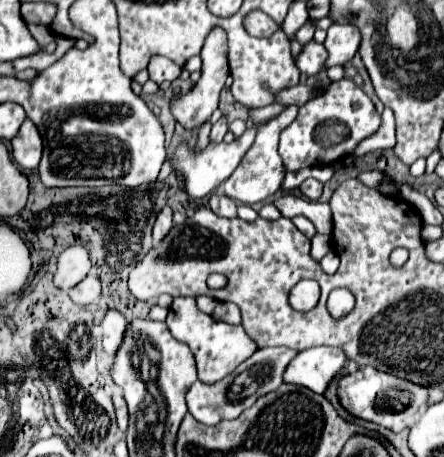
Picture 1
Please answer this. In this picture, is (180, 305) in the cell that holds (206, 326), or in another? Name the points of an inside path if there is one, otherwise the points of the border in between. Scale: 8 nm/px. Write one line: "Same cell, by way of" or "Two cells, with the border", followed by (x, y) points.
Same cell, by way of (190, 321)

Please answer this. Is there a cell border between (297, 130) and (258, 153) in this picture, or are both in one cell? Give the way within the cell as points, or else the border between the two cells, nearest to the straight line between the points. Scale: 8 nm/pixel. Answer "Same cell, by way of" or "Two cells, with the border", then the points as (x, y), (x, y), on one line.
Two cells, with the border (286, 173), (285, 165), (283, 164), (283, 159), (281, 158), (281, 155), (278, 151), (278, 145), (281, 132), (297, 117), (299, 107)

